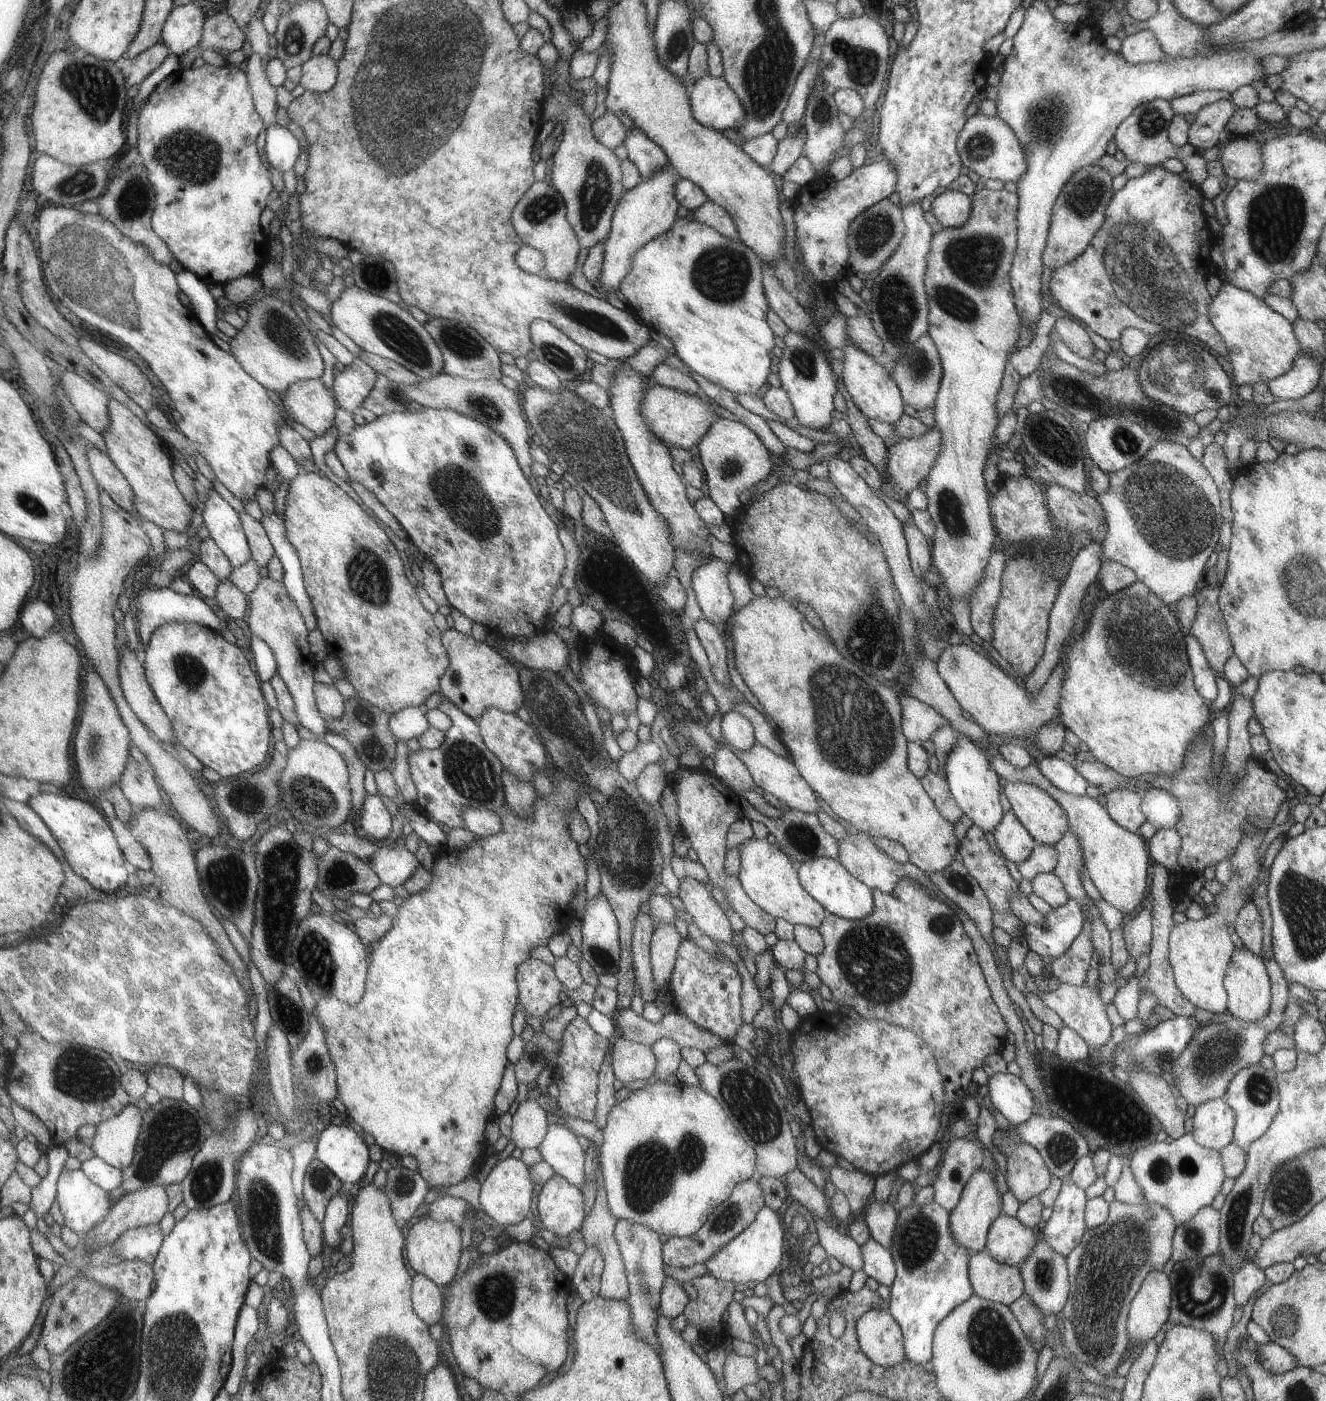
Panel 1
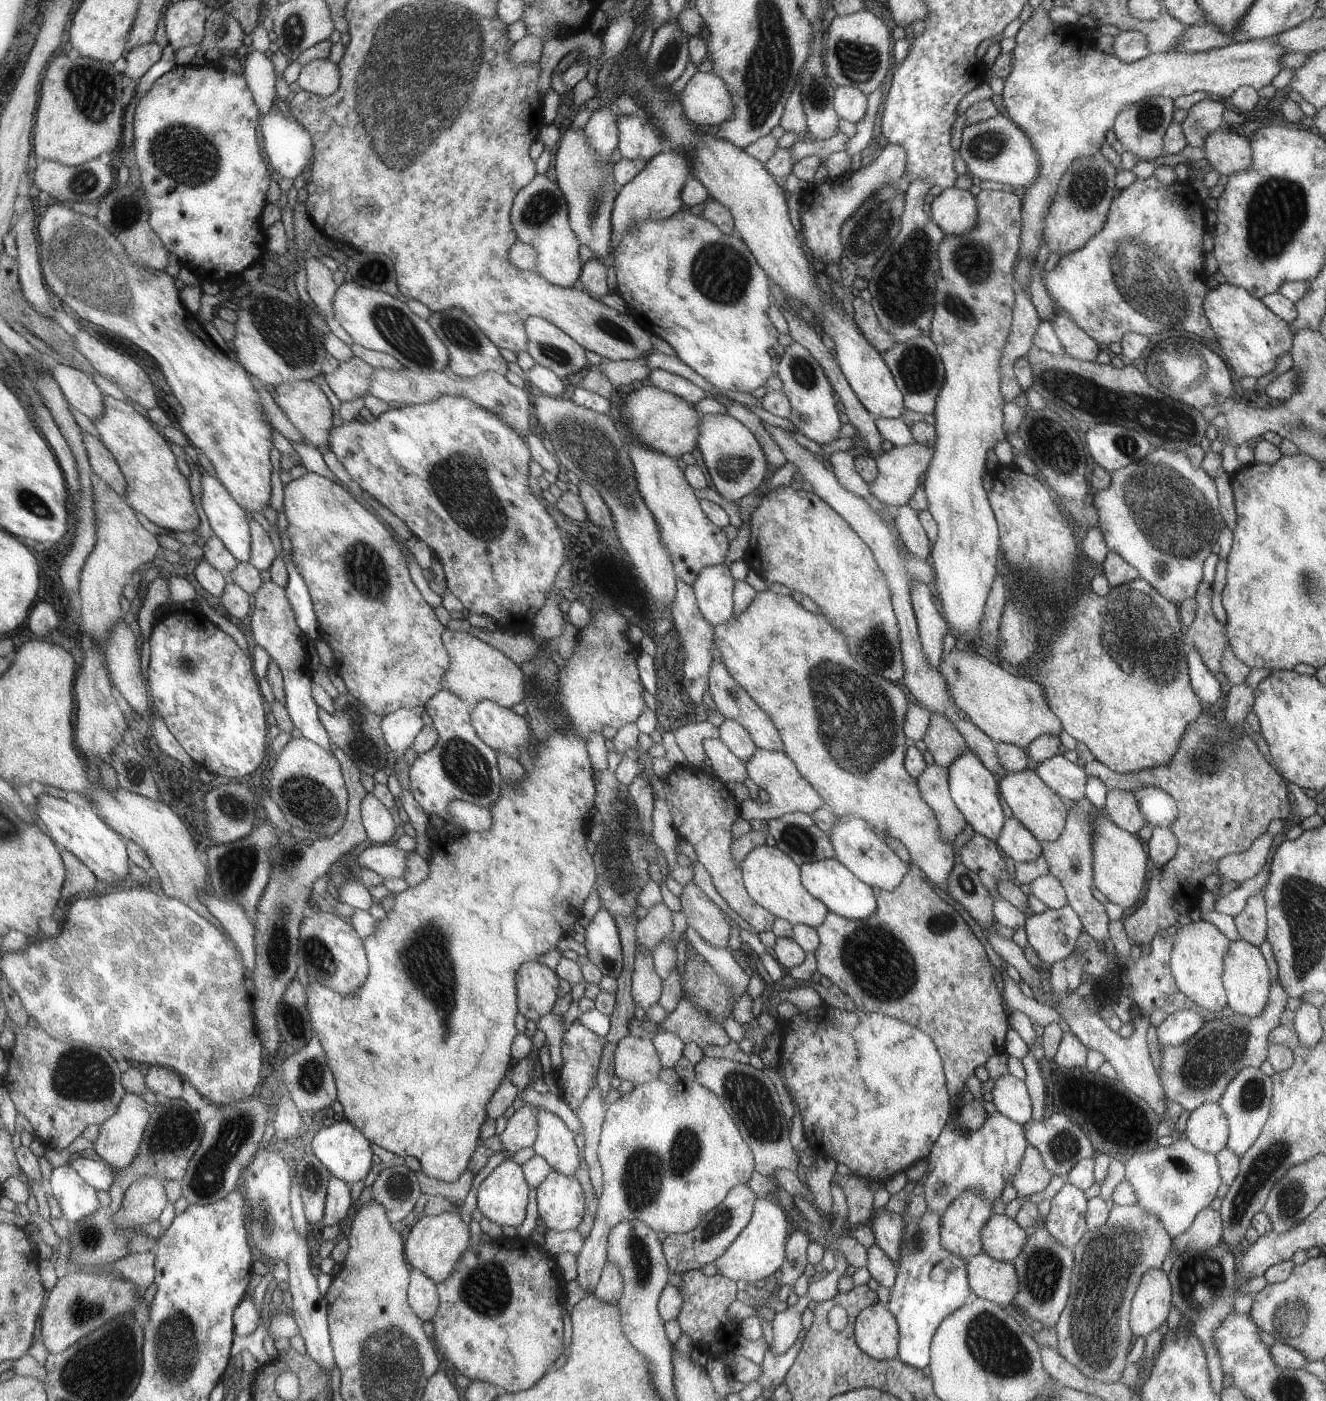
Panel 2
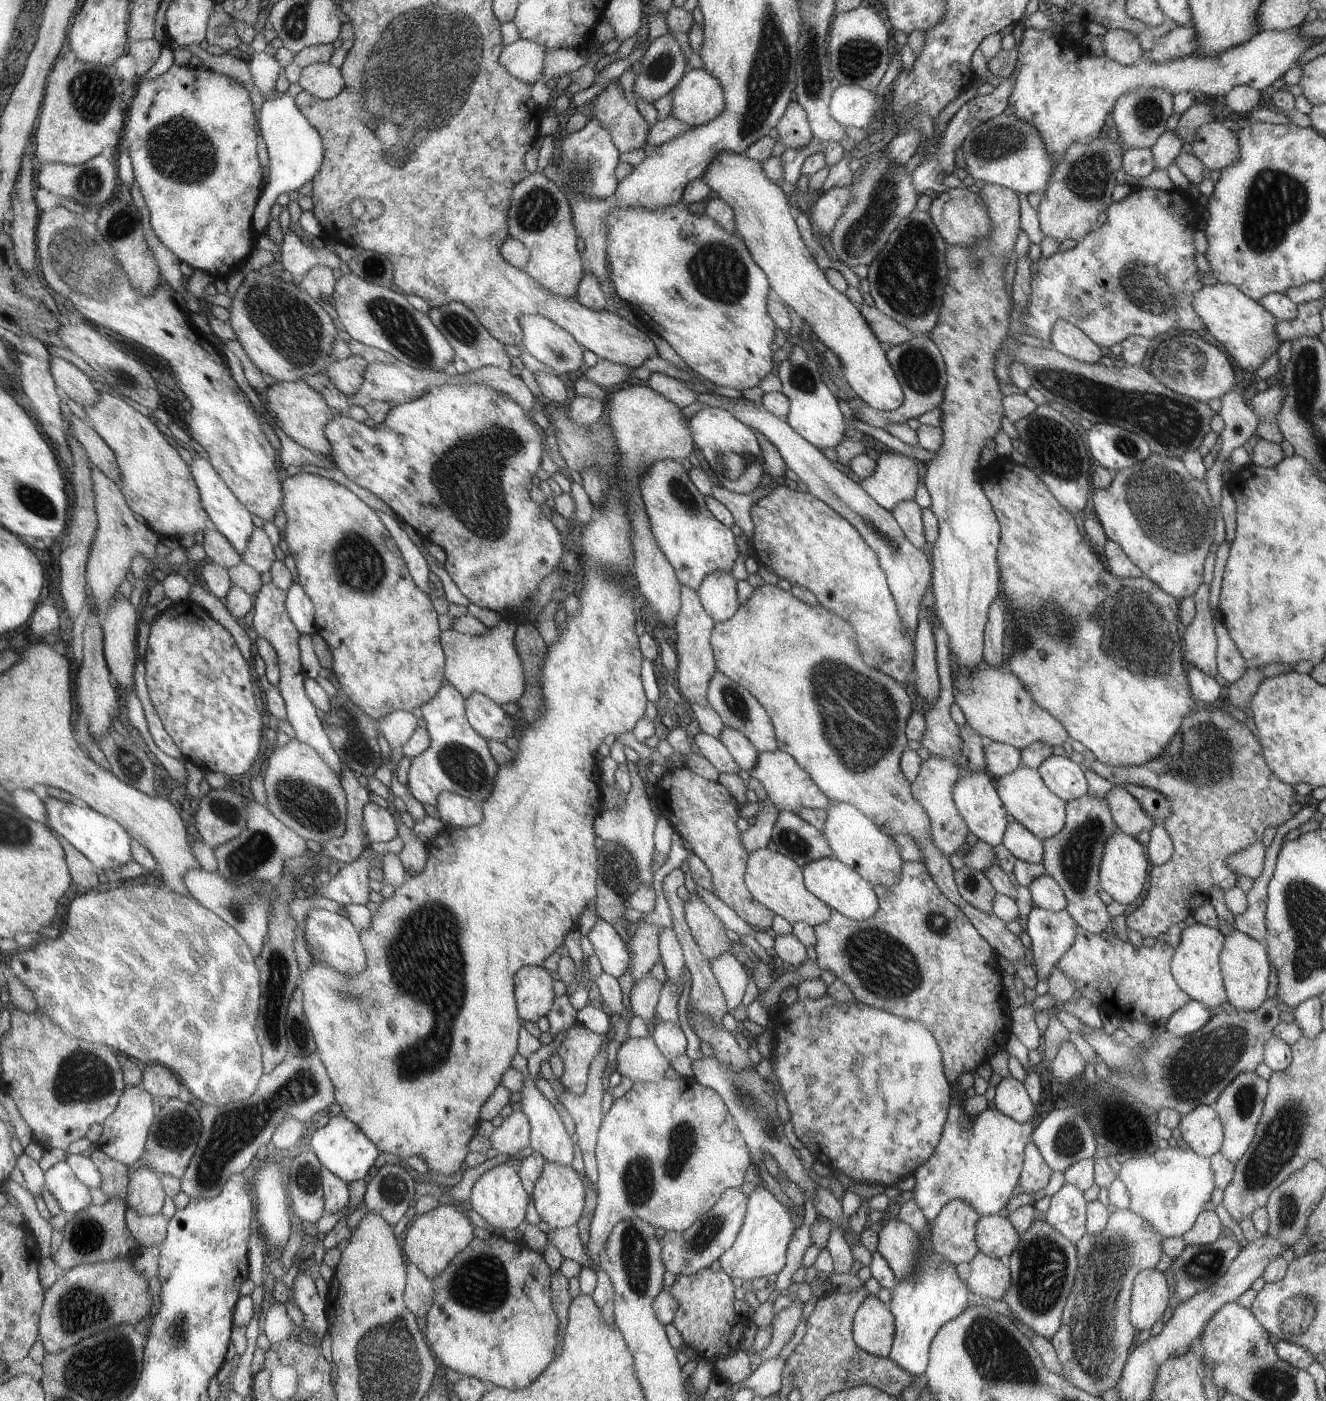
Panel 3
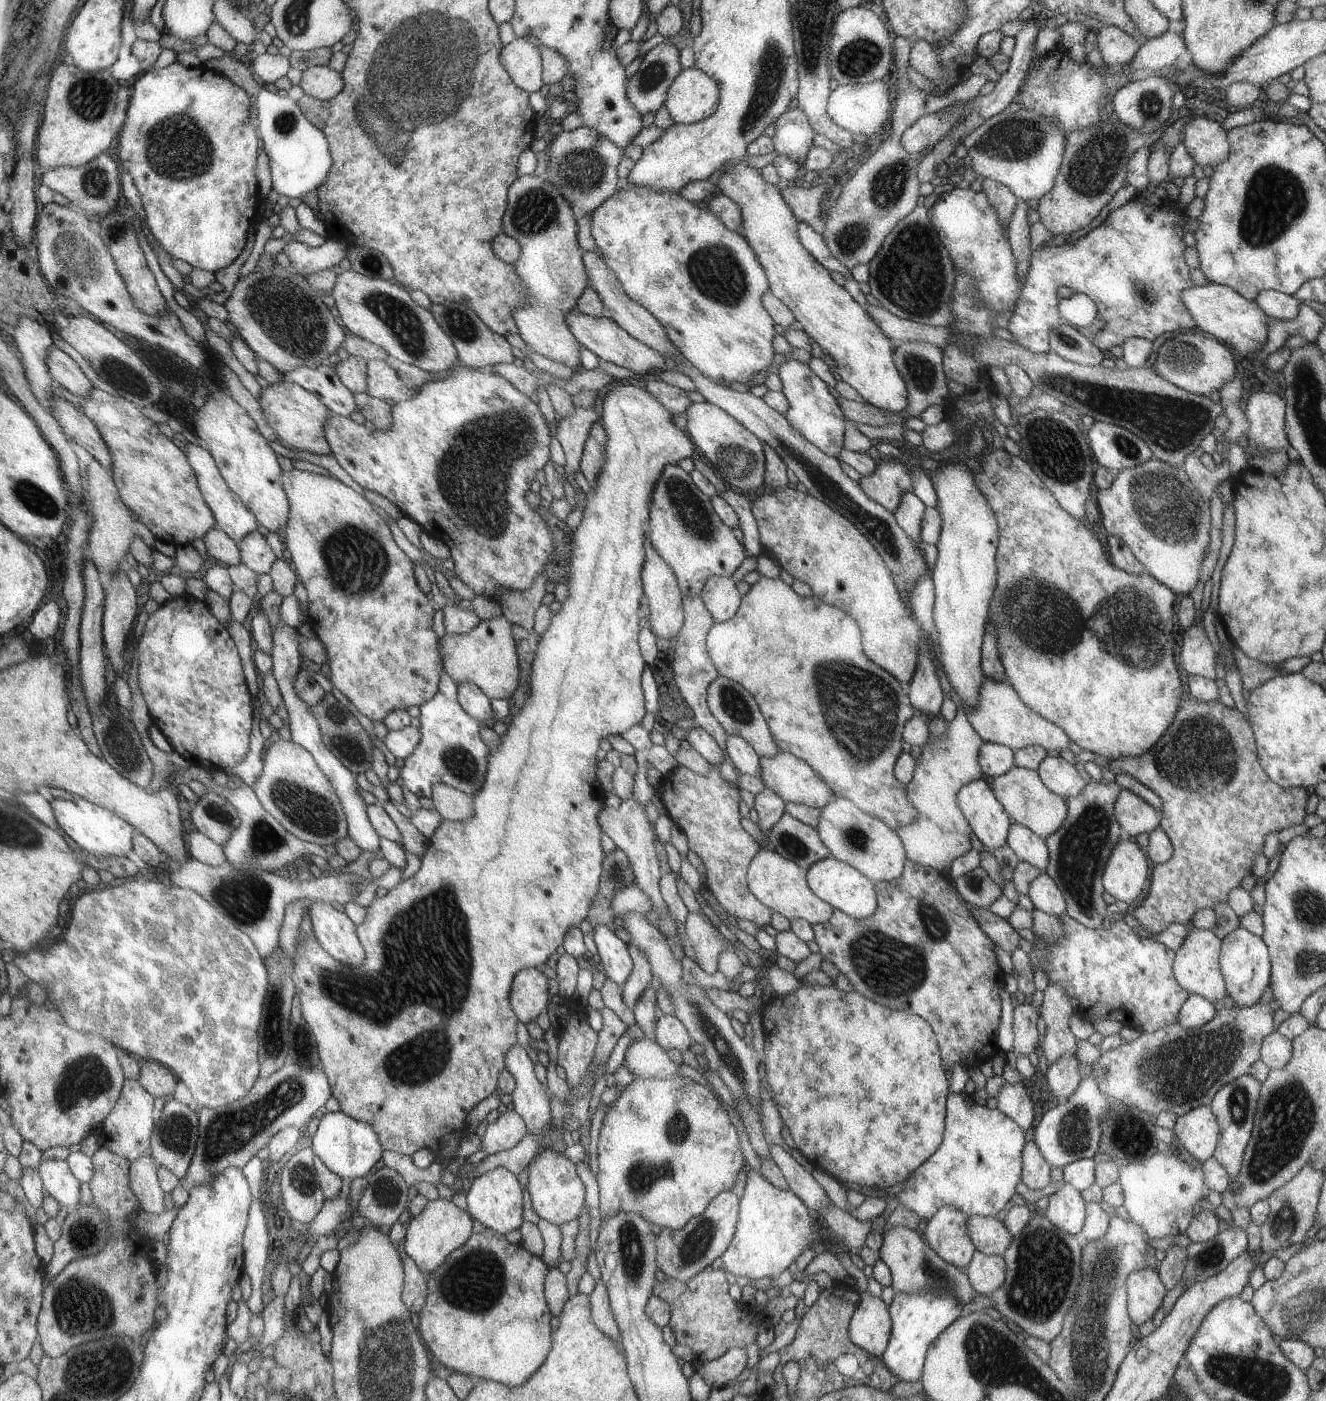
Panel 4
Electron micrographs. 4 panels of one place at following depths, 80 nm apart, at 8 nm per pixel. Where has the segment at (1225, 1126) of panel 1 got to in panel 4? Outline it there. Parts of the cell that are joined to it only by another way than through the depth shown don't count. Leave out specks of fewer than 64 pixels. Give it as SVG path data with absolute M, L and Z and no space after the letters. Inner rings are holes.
M1207 1105L1193 1108L1186 1115L1177 1117L1172 1131L1181 1152L1199 1164L1214 1155L1221 1135L1217 1118Z

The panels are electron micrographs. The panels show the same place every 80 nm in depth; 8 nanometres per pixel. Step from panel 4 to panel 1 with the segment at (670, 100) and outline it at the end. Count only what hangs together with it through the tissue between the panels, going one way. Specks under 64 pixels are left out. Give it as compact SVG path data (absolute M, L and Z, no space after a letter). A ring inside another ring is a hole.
M703 76L689 87L691 116L706 128L715 131L741 128L745 110L739 97L722 78Z

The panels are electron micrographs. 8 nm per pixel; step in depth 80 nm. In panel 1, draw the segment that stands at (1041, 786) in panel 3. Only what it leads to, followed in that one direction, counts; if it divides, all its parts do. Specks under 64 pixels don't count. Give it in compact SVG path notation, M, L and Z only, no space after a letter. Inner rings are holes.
M1007 782L1003 794L1011 805L1010 812L1022 822L1035 842L1053 845L1062 839L1069 823L1066 813L1045 790L1025 782Z

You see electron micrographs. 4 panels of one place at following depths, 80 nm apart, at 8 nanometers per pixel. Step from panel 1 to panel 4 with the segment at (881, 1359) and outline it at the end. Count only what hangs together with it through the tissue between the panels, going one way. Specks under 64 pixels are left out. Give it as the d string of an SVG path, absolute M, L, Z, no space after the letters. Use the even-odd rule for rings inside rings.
M865 1291L857 1311L850 1320L847 1332L854 1345L872 1356L879 1357L886 1351L886 1345L890 1341L892 1323L889 1306Z

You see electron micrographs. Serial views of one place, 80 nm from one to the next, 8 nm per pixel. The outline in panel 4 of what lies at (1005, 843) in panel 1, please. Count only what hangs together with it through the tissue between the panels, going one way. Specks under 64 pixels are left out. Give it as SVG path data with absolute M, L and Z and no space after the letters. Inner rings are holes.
M1012 823L1007 846L1015 853L1019 861L1031 864L1040 873L1046 872L1050 860L1046 840L1036 836L1029 828Z

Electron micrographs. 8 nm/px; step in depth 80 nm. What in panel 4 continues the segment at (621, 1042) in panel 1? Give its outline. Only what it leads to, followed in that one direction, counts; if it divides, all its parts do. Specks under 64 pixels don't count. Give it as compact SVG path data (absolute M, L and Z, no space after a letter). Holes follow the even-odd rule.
M643 1038L632 1042L625 1054L625 1064L635 1072L637 1077L665 1079L675 1076L680 1066L672 1062L651 1038Z

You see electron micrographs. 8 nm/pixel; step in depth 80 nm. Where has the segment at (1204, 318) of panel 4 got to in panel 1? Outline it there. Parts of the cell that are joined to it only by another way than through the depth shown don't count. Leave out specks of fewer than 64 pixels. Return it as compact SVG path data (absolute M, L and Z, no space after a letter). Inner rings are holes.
M1223 283L1211 300L1209 316L1211 324L1226 344L1226 361L1231 366L1231 374L1237 387L1241 384L1255 387L1257 383L1267 383L1291 369L1299 351L1293 325L1269 308L1261 297Z

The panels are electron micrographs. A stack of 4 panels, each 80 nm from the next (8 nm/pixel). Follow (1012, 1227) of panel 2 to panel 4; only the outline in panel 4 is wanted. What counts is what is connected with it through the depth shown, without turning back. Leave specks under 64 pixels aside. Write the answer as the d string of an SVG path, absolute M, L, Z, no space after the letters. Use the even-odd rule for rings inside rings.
M968 1217L966 1230L974 1248L985 1256L993 1254L1002 1256L1003 1252L1010 1247L1010 1241L1013 1239L1006 1226L994 1217Z

